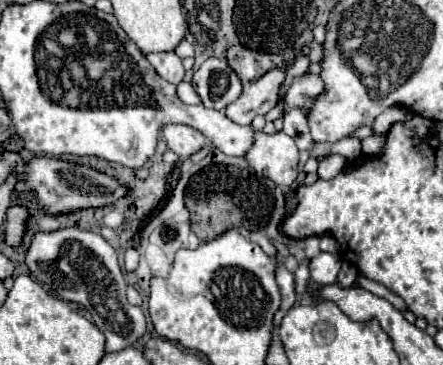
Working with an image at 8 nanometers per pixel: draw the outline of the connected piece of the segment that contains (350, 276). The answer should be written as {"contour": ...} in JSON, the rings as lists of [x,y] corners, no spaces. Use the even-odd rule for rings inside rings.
{"contour":[[[342,263],[342,269],[340,269],[340,273],[338,273],[338,283],[340,283],[342,287],[350,287],[352,283],[356,283],[356,279],[358,279],[356,267],[350,265],[350,263]]]}

